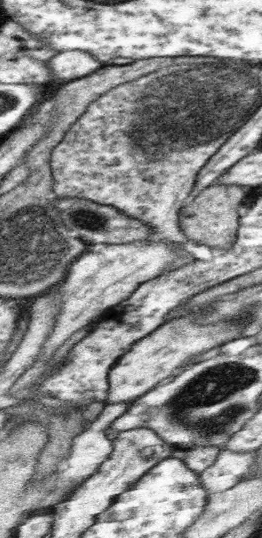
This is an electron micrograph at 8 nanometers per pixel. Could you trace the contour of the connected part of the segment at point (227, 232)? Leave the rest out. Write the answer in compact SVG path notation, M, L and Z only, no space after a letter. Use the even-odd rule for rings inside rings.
M211 185L196 197L192 197L185 208L180 211L180 228L189 241L214 248L232 248L237 239L238 214L236 208L244 202L246 192L236 185Z

